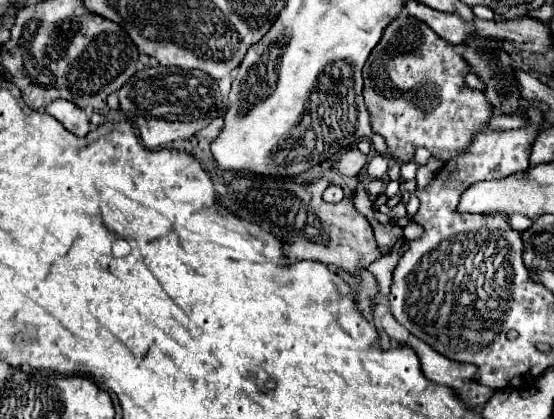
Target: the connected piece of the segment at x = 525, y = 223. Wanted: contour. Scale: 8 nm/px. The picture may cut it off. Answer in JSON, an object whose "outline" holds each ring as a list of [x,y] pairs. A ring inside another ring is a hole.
{"outline":[[[514,214],[513,217],[509,217],[510,226],[516,231],[524,231],[531,227],[532,220],[521,214]]]}

